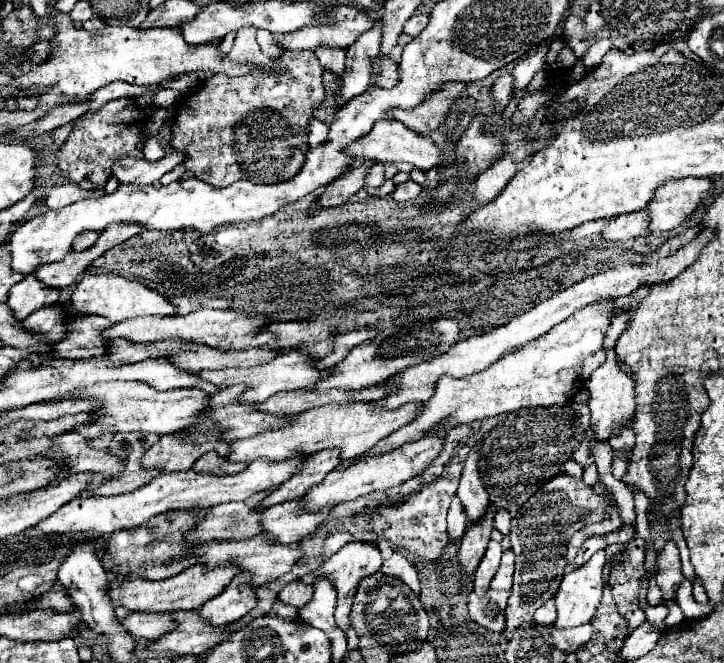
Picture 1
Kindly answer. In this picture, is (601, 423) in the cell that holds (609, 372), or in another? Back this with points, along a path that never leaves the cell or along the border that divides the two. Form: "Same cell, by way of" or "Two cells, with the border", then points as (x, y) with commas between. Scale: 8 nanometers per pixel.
Same cell, by way of (609, 398)

